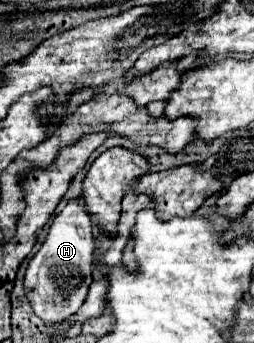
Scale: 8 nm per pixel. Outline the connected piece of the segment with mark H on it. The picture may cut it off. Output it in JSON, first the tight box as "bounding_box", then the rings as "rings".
{"bounding_box":[25,198,93,324],"rings":[[[81,198],[67,202],[63,212],[59,212],[49,228],[47,240],[41,250],[31,258],[25,274],[25,294],[33,310],[47,324],[63,322],[73,316],[85,302],[91,284],[91,258],[93,258],[93,222],[91,214],[85,210]]]}

